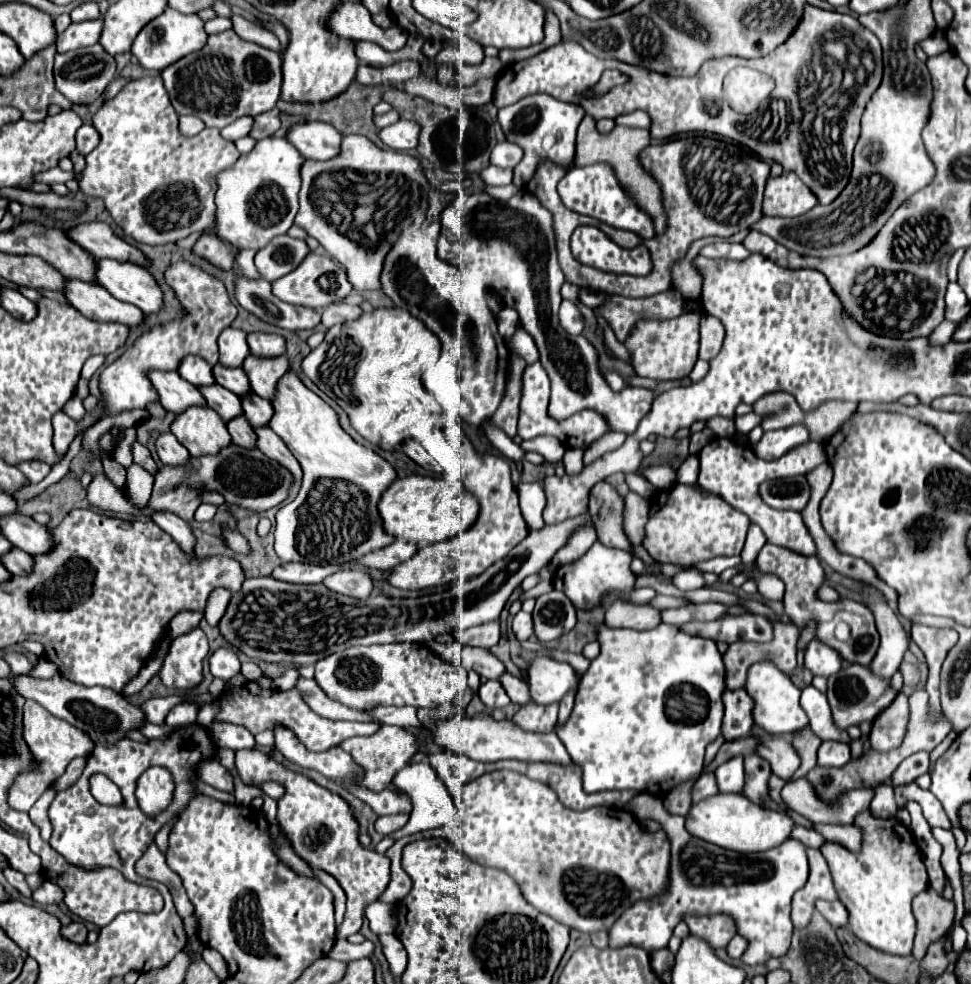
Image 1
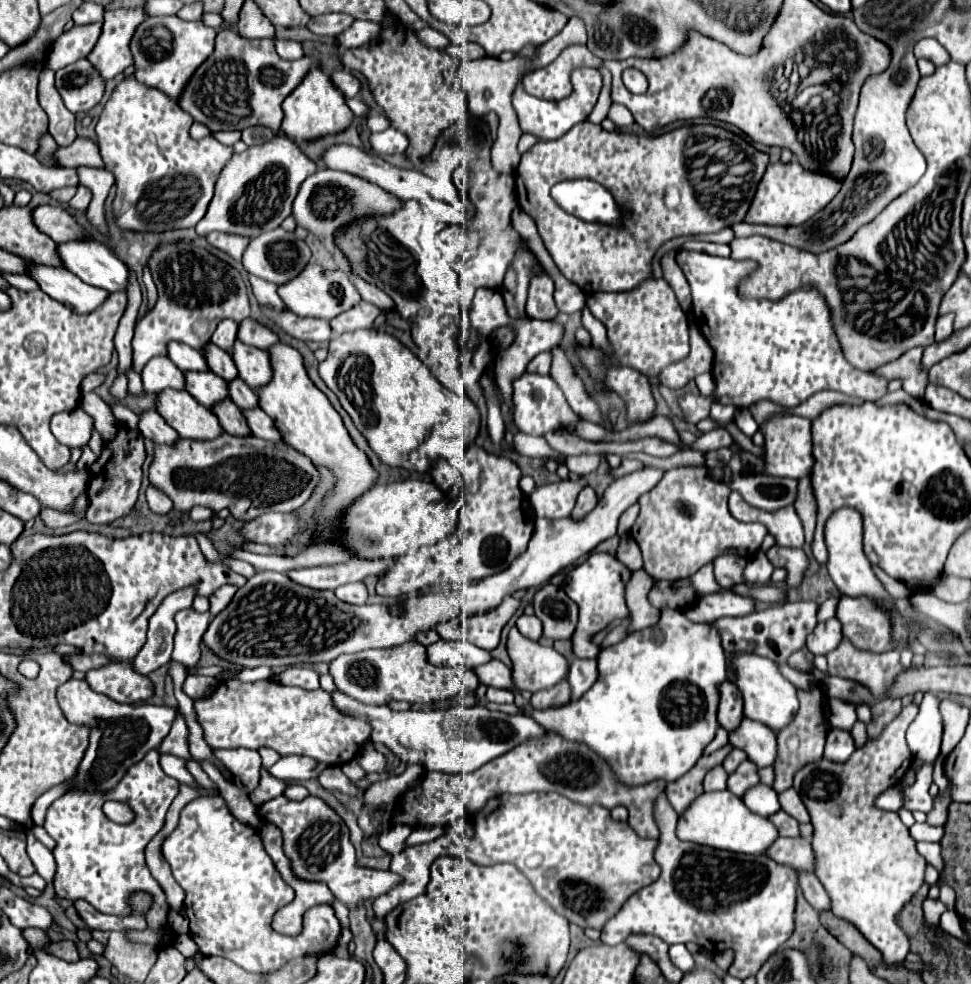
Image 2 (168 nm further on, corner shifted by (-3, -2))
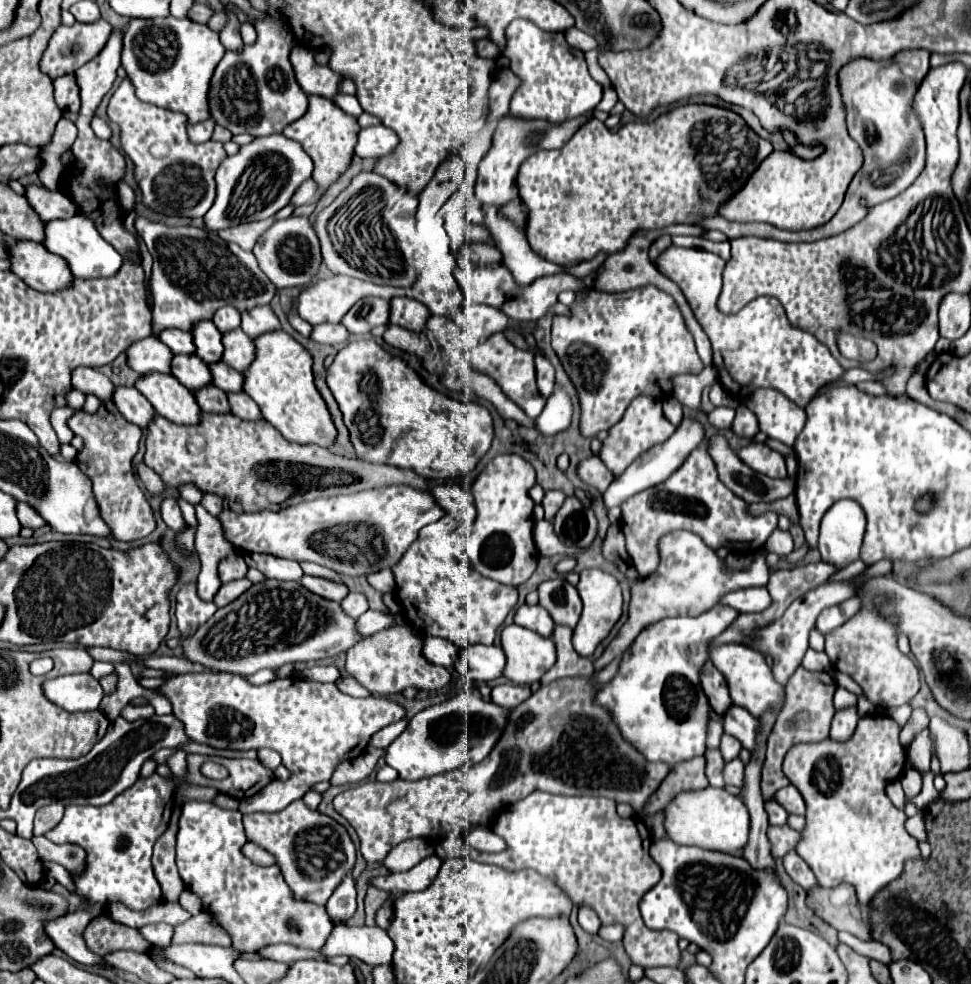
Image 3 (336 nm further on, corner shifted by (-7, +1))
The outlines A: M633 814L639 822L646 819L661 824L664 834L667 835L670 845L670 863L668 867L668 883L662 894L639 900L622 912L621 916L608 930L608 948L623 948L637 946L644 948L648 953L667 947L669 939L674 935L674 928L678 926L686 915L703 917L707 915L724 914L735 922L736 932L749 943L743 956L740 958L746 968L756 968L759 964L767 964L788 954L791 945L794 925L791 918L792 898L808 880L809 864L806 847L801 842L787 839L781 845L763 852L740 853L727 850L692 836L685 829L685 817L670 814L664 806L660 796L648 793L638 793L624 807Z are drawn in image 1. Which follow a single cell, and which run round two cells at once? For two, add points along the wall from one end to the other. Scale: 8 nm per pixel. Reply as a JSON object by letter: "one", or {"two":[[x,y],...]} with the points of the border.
{"A":"one"}

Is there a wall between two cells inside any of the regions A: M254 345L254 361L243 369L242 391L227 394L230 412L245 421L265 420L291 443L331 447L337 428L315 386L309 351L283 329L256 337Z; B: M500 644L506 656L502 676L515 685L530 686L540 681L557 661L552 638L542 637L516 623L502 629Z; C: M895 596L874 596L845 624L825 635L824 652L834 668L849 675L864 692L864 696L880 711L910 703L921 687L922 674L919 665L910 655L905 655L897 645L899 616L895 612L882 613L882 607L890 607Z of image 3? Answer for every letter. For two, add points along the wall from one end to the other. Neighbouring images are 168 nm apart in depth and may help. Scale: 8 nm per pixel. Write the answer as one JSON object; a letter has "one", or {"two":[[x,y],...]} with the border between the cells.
{"A":{"two":[[242,391],[253,400],[263,419]]},"B":"one","C":"one"}

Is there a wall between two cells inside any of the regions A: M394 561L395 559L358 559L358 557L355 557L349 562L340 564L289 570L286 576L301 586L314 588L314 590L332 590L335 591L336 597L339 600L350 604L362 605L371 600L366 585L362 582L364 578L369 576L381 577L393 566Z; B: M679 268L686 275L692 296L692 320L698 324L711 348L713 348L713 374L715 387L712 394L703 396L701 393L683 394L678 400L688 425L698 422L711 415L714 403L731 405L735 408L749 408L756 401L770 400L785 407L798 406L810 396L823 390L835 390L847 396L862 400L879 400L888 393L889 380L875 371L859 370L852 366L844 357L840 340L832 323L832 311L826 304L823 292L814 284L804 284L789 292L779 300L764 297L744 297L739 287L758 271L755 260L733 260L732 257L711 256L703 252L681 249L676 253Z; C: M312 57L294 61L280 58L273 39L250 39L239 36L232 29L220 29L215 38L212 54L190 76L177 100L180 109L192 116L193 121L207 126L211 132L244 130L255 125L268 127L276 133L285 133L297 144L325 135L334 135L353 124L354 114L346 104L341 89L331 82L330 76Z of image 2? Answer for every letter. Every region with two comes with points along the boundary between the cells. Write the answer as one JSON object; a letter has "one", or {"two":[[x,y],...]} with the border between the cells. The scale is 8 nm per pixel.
{"A":{"two":[[361,581],[343,583],[335,590]]},"B":"one","C":{"two":[[318,66],[312,67],[281,102],[283,113],[280,123],[281,130]]}}

